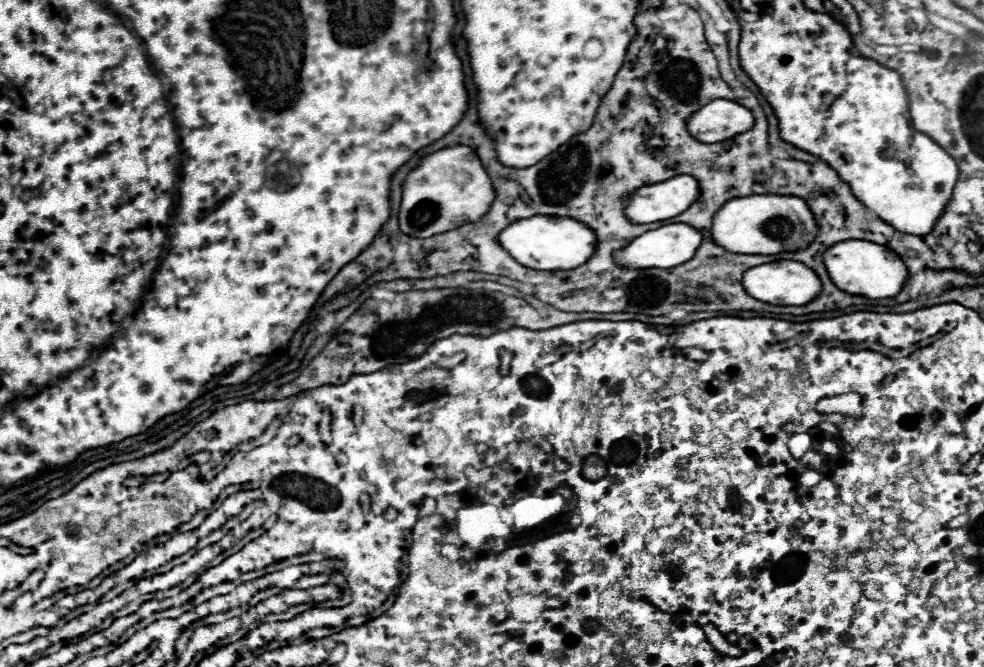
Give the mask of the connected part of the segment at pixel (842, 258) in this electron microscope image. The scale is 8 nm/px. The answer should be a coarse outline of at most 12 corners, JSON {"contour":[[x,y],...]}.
{"contour":[[847,239],[823,263],[839,289],[897,295],[907,267],[885,245]]}

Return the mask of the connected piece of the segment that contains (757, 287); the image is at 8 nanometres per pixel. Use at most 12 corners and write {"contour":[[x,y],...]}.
{"contour":[[791,259],[751,267],[741,283],[771,305],[807,305],[815,271]]}

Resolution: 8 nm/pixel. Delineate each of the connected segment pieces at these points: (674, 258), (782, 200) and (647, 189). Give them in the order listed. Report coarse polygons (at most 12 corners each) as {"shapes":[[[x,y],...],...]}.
{"shapes":[[[685,223],[645,231],[613,251],[625,269],[671,269],[695,255]],[[801,197],[729,199],[711,239],[731,253],[777,255],[817,235]],[[691,175],[643,185],[627,195],[631,223],[667,221],[699,193]]]}

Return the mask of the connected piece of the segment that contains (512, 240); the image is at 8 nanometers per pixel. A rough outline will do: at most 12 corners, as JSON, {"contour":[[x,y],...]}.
{"contour":[[569,217],[511,223],[497,241],[539,271],[579,267],[595,233]]}

